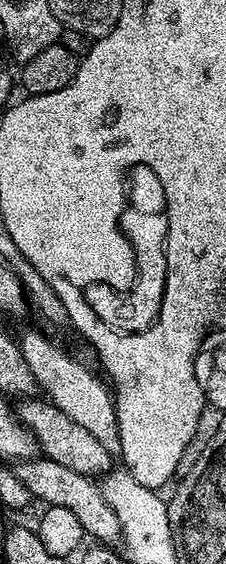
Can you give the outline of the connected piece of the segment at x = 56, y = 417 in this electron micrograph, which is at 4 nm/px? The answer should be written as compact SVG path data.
M28 398L21 404L24 405L18 408L20 420L30 430L30 434L34 434L39 451L47 459L58 462L58 466L67 466L70 470L78 470L78 474L93 478L103 477L113 471L109 445L98 442L98 438L94 438L90 430L78 426L74 418L66 418L62 410L44 398Z

